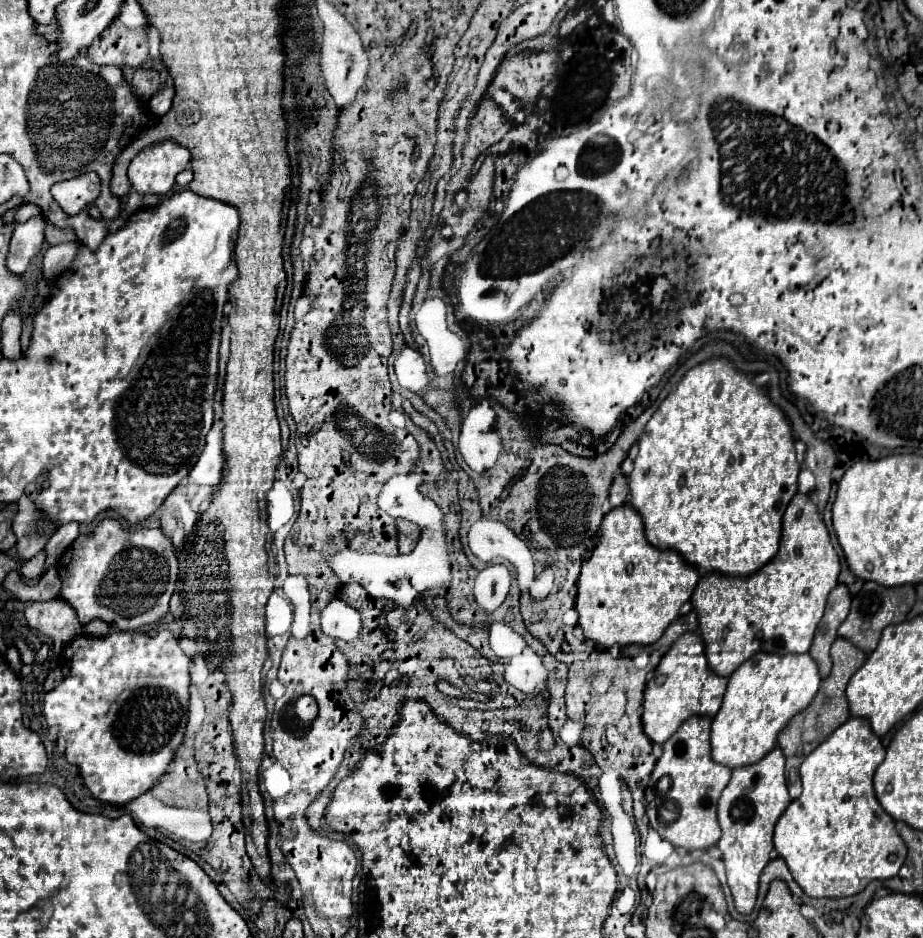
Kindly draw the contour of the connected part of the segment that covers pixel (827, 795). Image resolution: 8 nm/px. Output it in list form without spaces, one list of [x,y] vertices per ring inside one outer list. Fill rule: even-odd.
[[[851,716],[845,724],[841,724],[827,740],[823,740],[823,742],[803,760],[801,770],[799,770],[801,782],[803,782],[803,792],[801,792],[801,796],[799,796],[797,800],[793,800],[793,802],[787,806],[787,810],[785,810],[785,812],[781,814],[781,818],[777,820],[773,834],[773,849],[779,852],[781,858],[785,858],[785,862],[787,862],[787,866],[789,866],[789,870],[791,870],[795,882],[803,888],[803,892],[805,892],[807,896],[811,896],[811,898],[841,898],[841,896],[853,896],[853,894],[861,892],[871,880],[887,880],[887,878],[893,878],[893,876],[897,874],[897,870],[903,866],[905,856],[907,856],[907,846],[905,846],[905,842],[901,842],[901,836],[899,836],[899,832],[895,830],[893,818],[891,818],[889,814],[885,814],[885,810],[879,806],[877,796],[875,796],[875,790],[873,790],[873,774],[875,774],[877,766],[883,762],[883,758],[885,758],[885,748],[883,748],[883,744],[881,744],[879,736],[871,730],[869,720],[867,720],[867,718],[859,718],[859,716]],[[891,854],[897,854],[897,860],[889,860]]]

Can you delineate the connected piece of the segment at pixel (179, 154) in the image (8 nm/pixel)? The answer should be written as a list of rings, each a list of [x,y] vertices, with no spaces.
[[[161,142],[137,154],[129,166],[129,180],[139,194],[167,194],[175,176],[187,168],[191,152],[177,142]]]

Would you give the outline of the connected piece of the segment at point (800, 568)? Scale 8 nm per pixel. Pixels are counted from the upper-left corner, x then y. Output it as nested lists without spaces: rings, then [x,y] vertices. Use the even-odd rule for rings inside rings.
[[[797,492],[783,516],[781,550],[773,560],[755,574],[741,578],[709,572],[693,592],[705,654],[711,654],[711,670],[719,676],[729,676],[759,650],[773,654],[807,652],[823,616],[827,596],[837,584],[839,570],[841,562],[817,504],[807,494]]]

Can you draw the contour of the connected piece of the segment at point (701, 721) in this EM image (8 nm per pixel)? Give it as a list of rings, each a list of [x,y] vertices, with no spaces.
[[[695,714],[687,718],[679,730],[663,744],[663,754],[651,772],[645,788],[645,810],[649,824],[673,846],[685,850],[709,848],[719,842],[721,828],[717,822],[717,800],[731,778],[731,770],[711,758],[709,744],[711,718]]]

